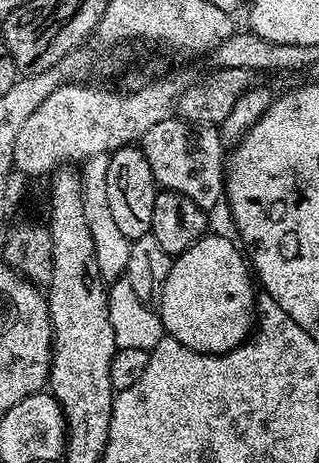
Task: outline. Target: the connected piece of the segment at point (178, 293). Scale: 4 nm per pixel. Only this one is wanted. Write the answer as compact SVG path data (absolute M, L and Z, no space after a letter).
M207 235L192 247L188 247L188 251L177 254L171 260L168 279L164 283L160 298L162 328L169 336L184 343L184 347L198 353L227 353L228 350L243 344L255 328L256 285L243 250L235 245L226 237Z

